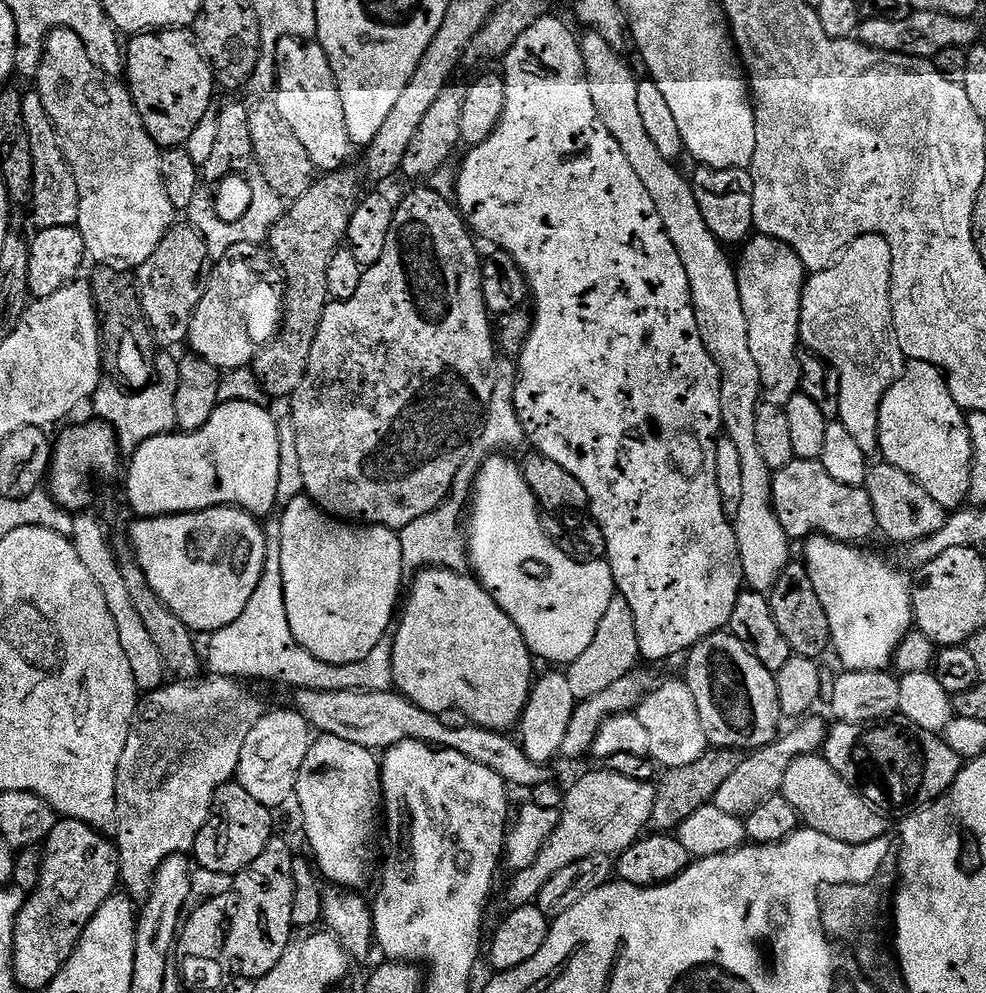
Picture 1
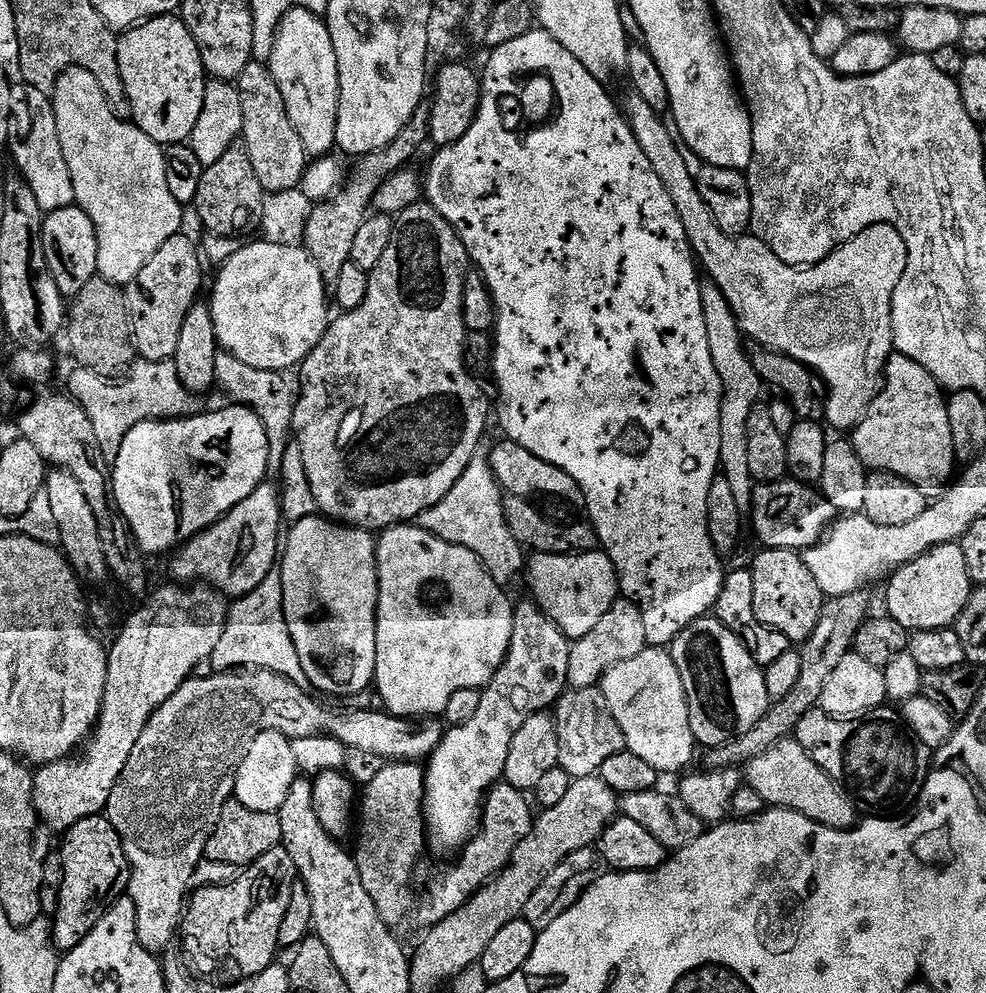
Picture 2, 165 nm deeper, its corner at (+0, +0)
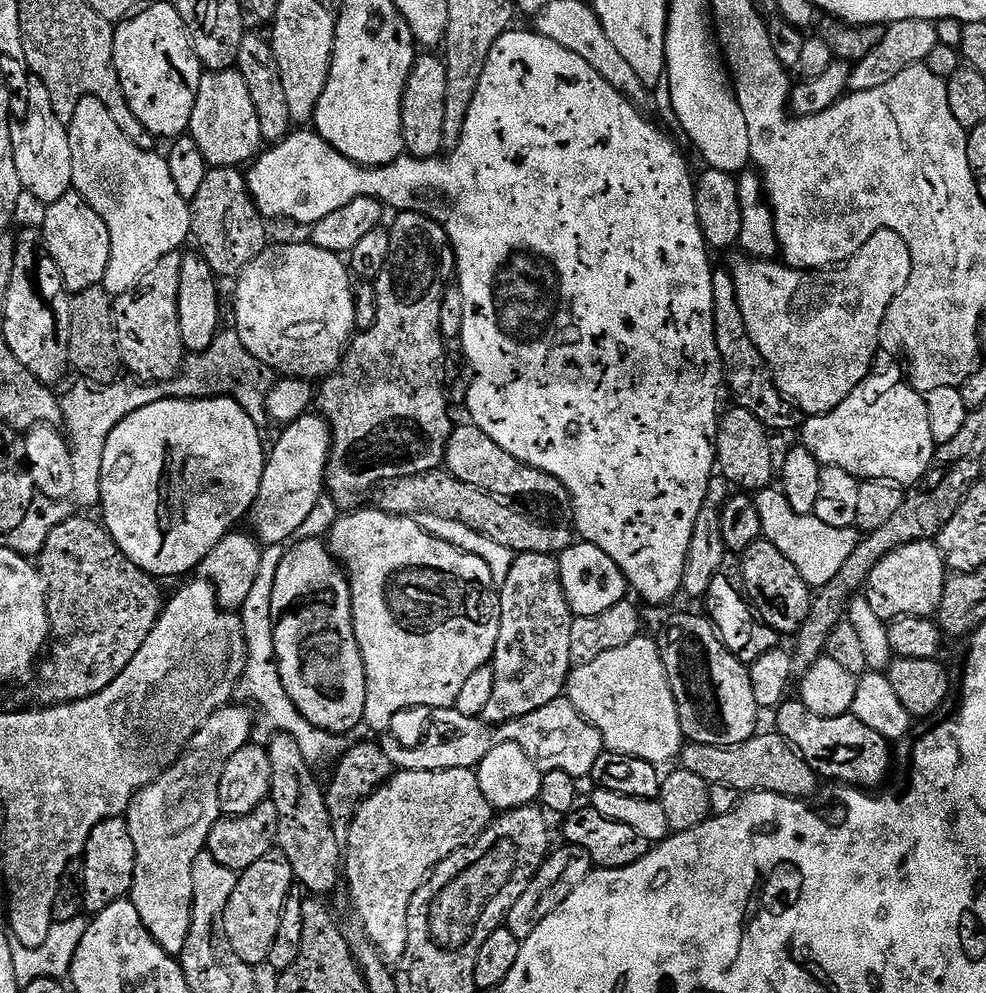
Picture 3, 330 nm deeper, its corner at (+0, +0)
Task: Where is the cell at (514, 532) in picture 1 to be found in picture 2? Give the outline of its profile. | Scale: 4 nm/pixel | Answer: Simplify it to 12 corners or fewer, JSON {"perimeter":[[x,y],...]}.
{"perimeter":[[603,551],[529,555],[531,599],[569,641],[618,599]]}

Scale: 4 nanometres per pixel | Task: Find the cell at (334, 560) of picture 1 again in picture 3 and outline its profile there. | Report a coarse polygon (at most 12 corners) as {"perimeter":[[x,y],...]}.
{"perimeter":[[323,539],[274,578],[282,686],[324,734],[364,718],[348,577]]}

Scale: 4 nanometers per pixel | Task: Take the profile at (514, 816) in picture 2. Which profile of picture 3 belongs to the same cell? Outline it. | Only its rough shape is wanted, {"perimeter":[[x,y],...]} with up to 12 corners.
{"perimeter":[[471,768],[397,771],[342,872],[363,935],[406,954],[416,891],[494,809]]}

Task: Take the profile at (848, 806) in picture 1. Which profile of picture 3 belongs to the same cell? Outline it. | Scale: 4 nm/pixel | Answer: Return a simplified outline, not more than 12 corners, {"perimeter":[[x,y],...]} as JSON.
{"perimeter":[[779,734],[685,743],[683,771],[742,794],[808,798],[818,777]]}

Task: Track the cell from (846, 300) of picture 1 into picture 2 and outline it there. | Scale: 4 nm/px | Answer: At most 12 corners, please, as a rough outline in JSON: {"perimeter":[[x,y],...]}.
{"perimeter":[[665,117],[626,119],[741,333],[828,387],[855,429],[894,352],[902,234],[795,268],[702,202]]}

